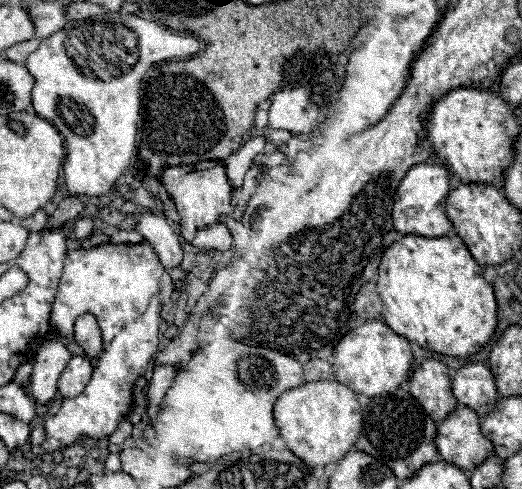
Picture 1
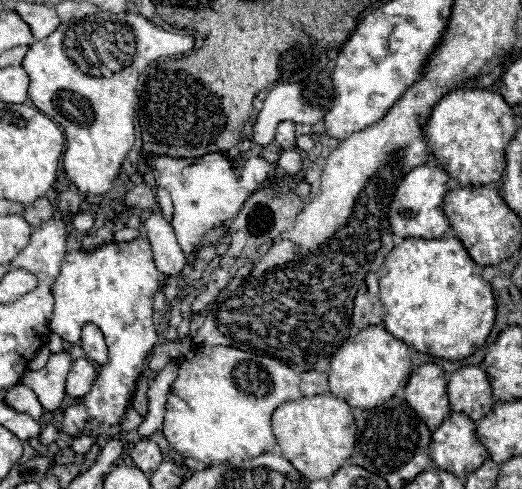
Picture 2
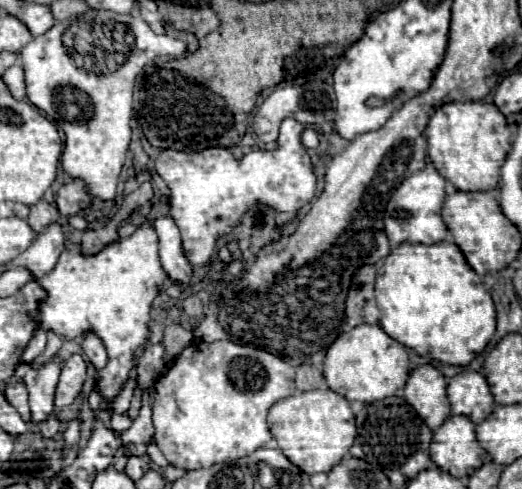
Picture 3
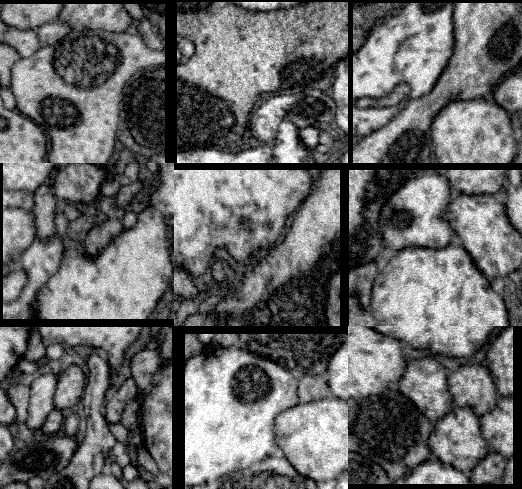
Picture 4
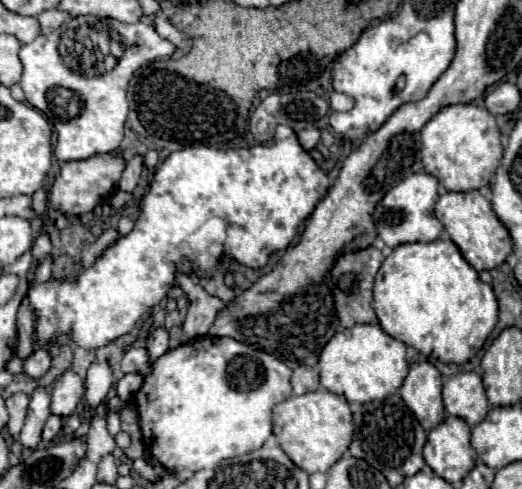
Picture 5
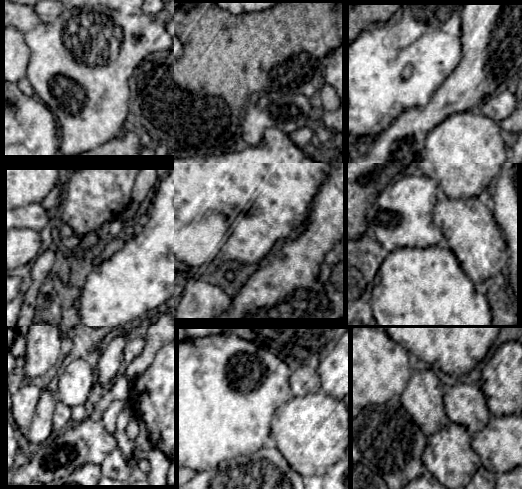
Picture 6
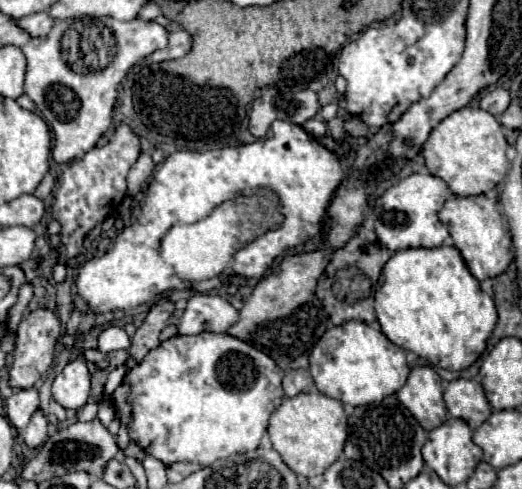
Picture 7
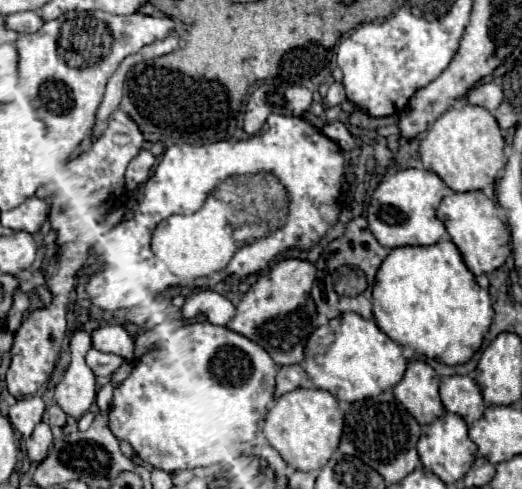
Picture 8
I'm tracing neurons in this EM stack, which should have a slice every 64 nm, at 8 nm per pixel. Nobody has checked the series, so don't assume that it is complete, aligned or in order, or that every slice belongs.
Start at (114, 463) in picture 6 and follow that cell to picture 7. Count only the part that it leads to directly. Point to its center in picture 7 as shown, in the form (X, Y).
(120, 475)

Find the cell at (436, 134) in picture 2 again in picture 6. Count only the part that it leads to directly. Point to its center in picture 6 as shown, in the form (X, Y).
(465, 154)

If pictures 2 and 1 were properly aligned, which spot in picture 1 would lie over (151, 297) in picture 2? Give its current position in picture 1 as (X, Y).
(153, 296)

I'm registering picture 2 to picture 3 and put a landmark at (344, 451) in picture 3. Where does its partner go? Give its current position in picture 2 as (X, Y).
(342, 459)

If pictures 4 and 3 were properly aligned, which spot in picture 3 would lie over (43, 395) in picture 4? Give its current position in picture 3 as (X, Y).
(43, 393)

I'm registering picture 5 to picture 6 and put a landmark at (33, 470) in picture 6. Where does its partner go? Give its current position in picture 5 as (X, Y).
(24, 479)

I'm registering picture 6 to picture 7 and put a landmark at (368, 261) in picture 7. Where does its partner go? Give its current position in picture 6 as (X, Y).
(364, 261)

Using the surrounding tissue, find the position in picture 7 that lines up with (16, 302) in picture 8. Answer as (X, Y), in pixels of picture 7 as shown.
(13, 297)

